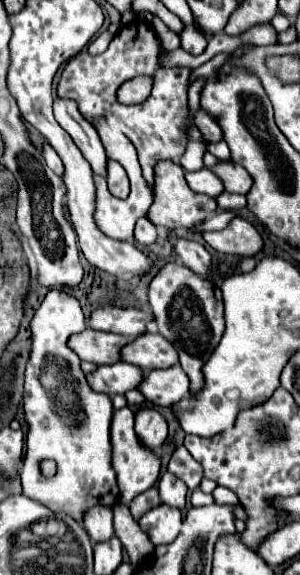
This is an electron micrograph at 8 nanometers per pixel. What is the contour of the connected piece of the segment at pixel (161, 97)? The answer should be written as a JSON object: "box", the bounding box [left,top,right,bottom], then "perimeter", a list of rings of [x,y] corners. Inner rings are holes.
{"box":[56,18,192,190],"perimeter":[[[136,18],[134,24],[126,24],[126,28],[118,30],[104,54],[92,56],[86,50],[82,50],[78,56],[74,56],[64,66],[56,88],[58,98],[74,100],[80,114],[90,124],[96,124],[100,118],[106,118],[108,124],[118,126],[126,134],[126,138],[134,144],[138,152],[142,176],[150,190],[154,182],[156,162],[160,158],[180,158],[188,144],[188,86],[192,70],[184,66],[164,68],[160,64],[164,52],[166,50],[152,24],[142,18]],[[136,76],[152,78],[152,94],[144,102],[134,106],[120,104],[116,98],[118,88],[126,80],[132,80]]]}

